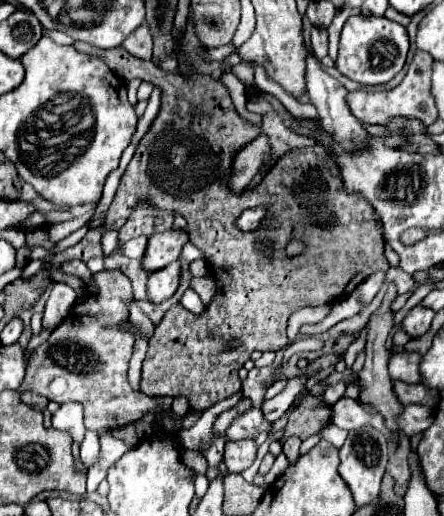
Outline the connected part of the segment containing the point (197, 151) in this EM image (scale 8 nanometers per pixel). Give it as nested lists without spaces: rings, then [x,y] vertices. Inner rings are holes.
[[[75,42],[73,46],[85,54],[101,56],[101,60],[125,82],[133,78],[141,78],[159,86],[163,92],[163,100],[161,100],[161,110],[155,122],[137,144],[135,156],[129,162],[125,174],[121,176],[117,194],[113,198],[113,204],[103,224],[97,228],[91,228],[77,246],[65,250],[63,254],[57,254],[51,266],[61,268],[61,262],[69,258],[79,258],[87,262],[93,256],[101,256],[101,230],[105,230],[105,226],[113,226],[113,230],[119,230],[129,218],[131,208],[143,198],[153,202],[155,208],[165,208],[169,212],[177,212],[185,216],[187,230],[191,234],[191,244],[195,244],[205,254],[213,270],[217,290],[215,290],[213,300],[205,306],[203,314],[189,314],[189,310],[185,310],[181,304],[171,306],[165,312],[161,324],[155,328],[149,340],[149,350],[143,362],[141,390],[147,396],[183,394],[189,398],[191,408],[205,410],[213,406],[217,400],[227,398],[241,388],[239,368],[249,360],[253,350],[261,350],[261,352],[281,350],[287,344],[285,328],[293,312],[305,306],[333,304],[335,300],[345,296],[345,286],[347,286],[347,296],[349,296],[367,276],[375,272],[385,272],[389,268],[389,262],[383,254],[383,236],[375,226],[375,210],[369,206],[369,202],[365,202],[365,198],[357,198],[357,194],[349,194],[341,190],[341,178],[337,178],[337,168],[323,146],[297,148],[297,150],[283,154],[279,162],[263,176],[263,180],[255,188],[233,192],[229,188],[229,178],[233,174],[233,156],[245,144],[253,142],[255,136],[261,134],[261,130],[255,124],[243,120],[235,112],[231,96],[227,88],[221,84],[221,80],[213,80],[211,76],[203,76],[203,74],[183,76],[179,72],[165,72],[157,68],[151,60],[149,62],[139,60],[123,48],[99,50],[85,42]],[[261,204],[273,214],[269,214],[261,222],[259,230],[253,230],[251,234],[239,232],[235,228],[237,214],[241,214],[245,208],[255,208]],[[291,240],[305,242],[303,252],[293,258],[286,256],[284,251]],[[257,241],[273,242],[273,254],[263,256],[257,253],[255,250]],[[235,340],[241,340],[241,344],[231,348],[229,342],[235,342]]]

